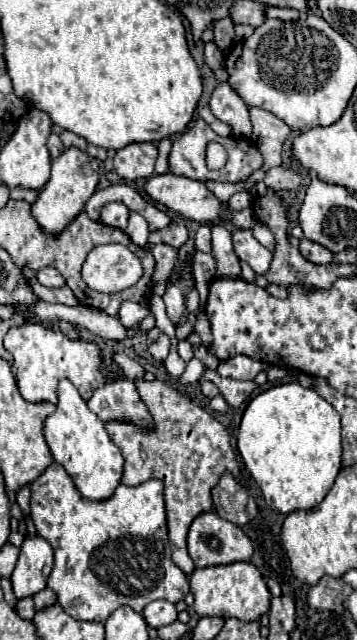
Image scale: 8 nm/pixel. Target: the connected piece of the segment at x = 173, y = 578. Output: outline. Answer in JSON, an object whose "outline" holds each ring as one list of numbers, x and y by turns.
{"outline":[[53,462,33,484,31,484,31,516,33,516,33,522,37,526,37,532,53,546,55,550,55,566,51,570,51,576,49,576,49,582,47,586,51,590,55,590,57,594,57,602,63,606,63,610,77,618,77,620,95,620,95,622,105,622,109,618,109,614,113,610,117,610,119,606,131,606,135,612,143,612,143,608,153,602,153,600,169,600,169,602,179,602,185,598,185,594,189,592,189,580,185,578,185,574,181,572,181,568,177,568,171,560,171,548,169,548,169,542,167,542,167,516,165,516,165,502,163,502,163,482,161,480,147,480,139,486,125,486,125,484,119,484,115,494,107,500,87,500,79,494,79,490,75,488,71,476,65,472,65,468,57,462]]}

